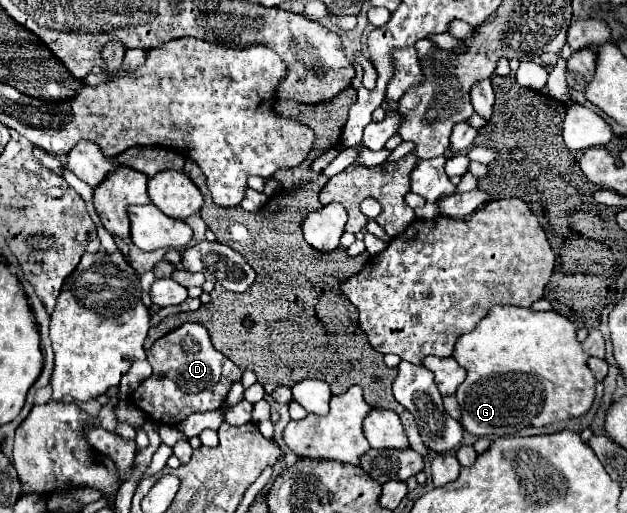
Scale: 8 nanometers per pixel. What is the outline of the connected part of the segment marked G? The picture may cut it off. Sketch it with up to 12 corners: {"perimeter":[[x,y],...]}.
{"perimeter":[[493,306],[457,338],[463,428],[515,436],[585,414],[575,324]]}

